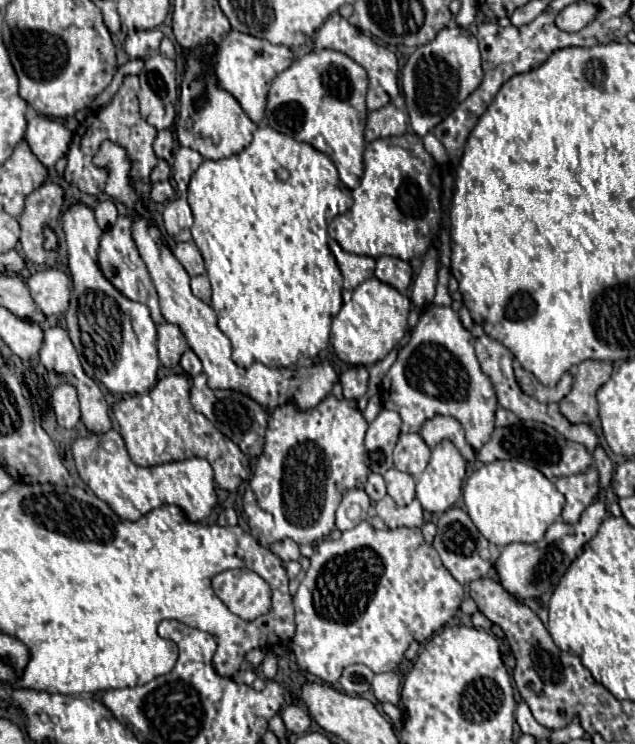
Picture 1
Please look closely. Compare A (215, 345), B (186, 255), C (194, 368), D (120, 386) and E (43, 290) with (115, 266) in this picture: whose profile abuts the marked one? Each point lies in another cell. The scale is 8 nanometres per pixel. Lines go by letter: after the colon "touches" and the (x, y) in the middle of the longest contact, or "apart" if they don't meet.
A: touches (146, 267)
B: apart
C: apart
D: touches (116, 288)
E: apart

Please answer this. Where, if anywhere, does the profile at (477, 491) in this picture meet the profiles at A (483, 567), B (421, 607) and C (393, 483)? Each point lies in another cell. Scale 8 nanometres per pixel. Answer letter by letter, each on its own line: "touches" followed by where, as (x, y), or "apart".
A: touches (478, 529)
B: apart
C: apart

